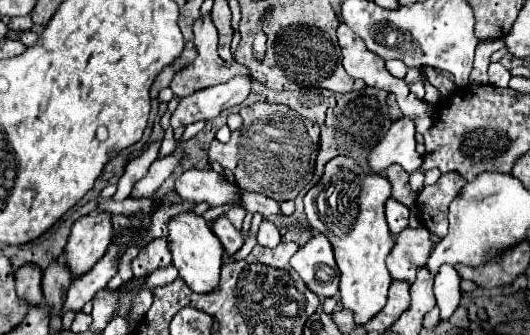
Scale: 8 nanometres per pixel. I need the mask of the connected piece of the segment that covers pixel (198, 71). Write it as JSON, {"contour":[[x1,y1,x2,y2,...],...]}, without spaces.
{"contour":[[211,16,199,18,193,24,193,32,197,58,183,70,175,72,171,80,171,90,175,96,183,98,197,90,223,84,239,74,249,74,247,68,241,68,241,64,227,64,221,60,218,53,218,32,211,22]]}

